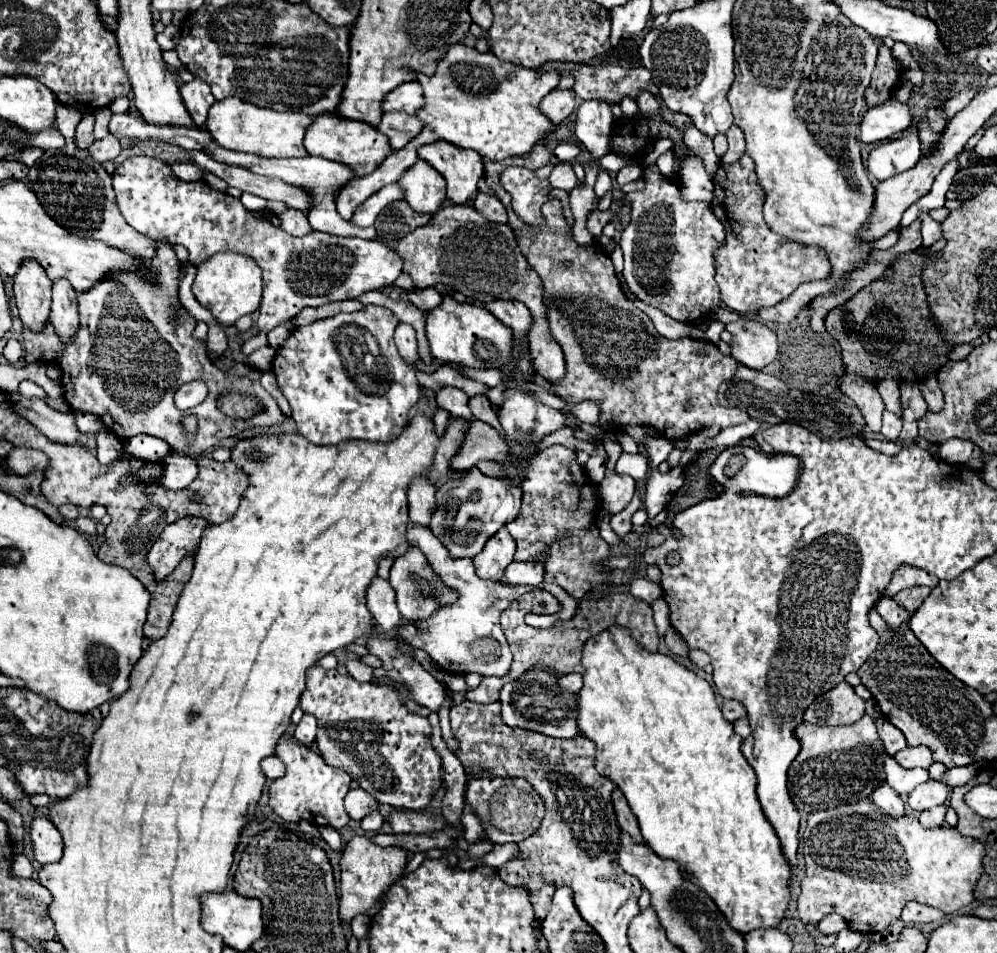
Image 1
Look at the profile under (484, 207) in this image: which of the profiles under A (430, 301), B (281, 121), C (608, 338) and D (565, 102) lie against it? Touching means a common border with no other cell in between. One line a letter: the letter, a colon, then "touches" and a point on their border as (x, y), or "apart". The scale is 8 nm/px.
A: apart
B: apart
C: touches (504, 206)
D: apart

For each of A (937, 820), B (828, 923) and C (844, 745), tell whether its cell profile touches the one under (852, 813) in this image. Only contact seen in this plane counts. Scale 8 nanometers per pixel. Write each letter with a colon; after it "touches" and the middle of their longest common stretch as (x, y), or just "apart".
A: touches (929, 827)
B: touches (835, 913)
C: touches (840, 805)

